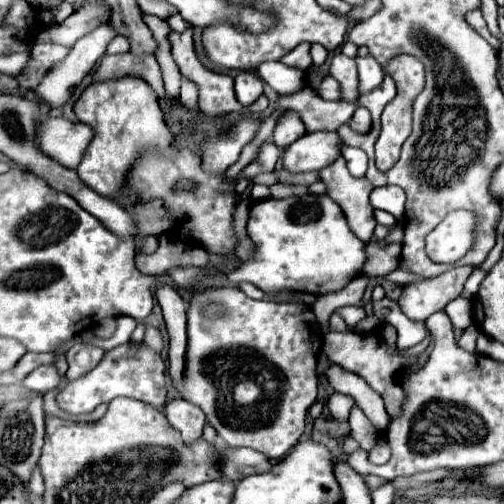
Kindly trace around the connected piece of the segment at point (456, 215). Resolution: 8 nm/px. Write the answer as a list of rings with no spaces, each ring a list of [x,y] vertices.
[[[454,211],[446,217],[438,229],[434,229],[426,239],[428,257],[436,263],[450,263],[460,259],[474,243],[474,221],[470,211]]]

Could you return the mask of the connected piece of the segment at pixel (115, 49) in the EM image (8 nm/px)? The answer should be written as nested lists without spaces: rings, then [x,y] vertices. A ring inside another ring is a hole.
[[[116,35],[116,39],[112,39],[112,43],[108,45],[106,53],[126,53],[130,49],[130,43],[126,37],[122,35]]]

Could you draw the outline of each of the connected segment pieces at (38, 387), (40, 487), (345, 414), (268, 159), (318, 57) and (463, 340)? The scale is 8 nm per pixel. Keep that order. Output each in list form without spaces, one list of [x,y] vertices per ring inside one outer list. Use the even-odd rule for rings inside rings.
[[[42,365],[42,367],[34,369],[22,381],[24,387],[28,387],[30,391],[36,391],[36,393],[46,393],[50,389],[56,389],[58,383],[60,383],[60,375],[56,375],[56,367],[52,367],[52,365]]]
[[[37,466],[32,473],[32,477],[29,482],[29,488],[31,493],[33,493],[35,496],[42,497],[45,491],[45,486],[39,466]]]
[[[332,393],[326,401],[330,417],[336,419],[336,421],[348,421],[354,405],[356,405],[356,401],[350,395],[344,395],[344,393]]]
[[[264,145],[264,147],[260,149],[258,159],[252,161],[252,163],[239,174],[235,179],[235,182],[240,177],[248,177],[248,179],[252,179],[252,177],[256,177],[256,175],[260,175],[260,173],[270,173],[270,171],[274,171],[274,165],[276,165],[278,157],[280,157],[280,151],[278,151],[276,147],[272,147],[272,145]]]
[[[313,43],[310,47],[310,55],[313,64],[316,66],[321,66],[327,59],[328,51],[324,47],[322,47],[322,45]]]
[[[470,325],[468,329],[464,329],[458,345],[468,353],[476,353],[476,333],[478,333],[478,329],[474,325]]]

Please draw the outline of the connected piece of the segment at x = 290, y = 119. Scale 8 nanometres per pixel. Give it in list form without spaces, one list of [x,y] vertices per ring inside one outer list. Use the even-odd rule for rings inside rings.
[[[288,111],[288,113],[284,113],[282,119],[276,123],[272,141],[274,141],[274,145],[276,145],[280,151],[284,151],[284,149],[288,149],[296,139],[300,139],[304,133],[306,133],[306,127],[304,127],[302,119],[300,119],[294,111]]]

